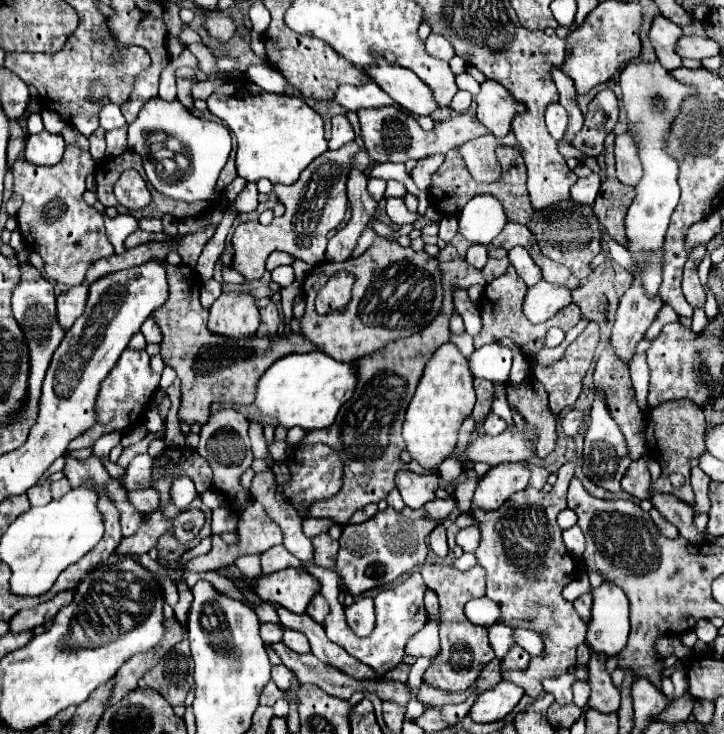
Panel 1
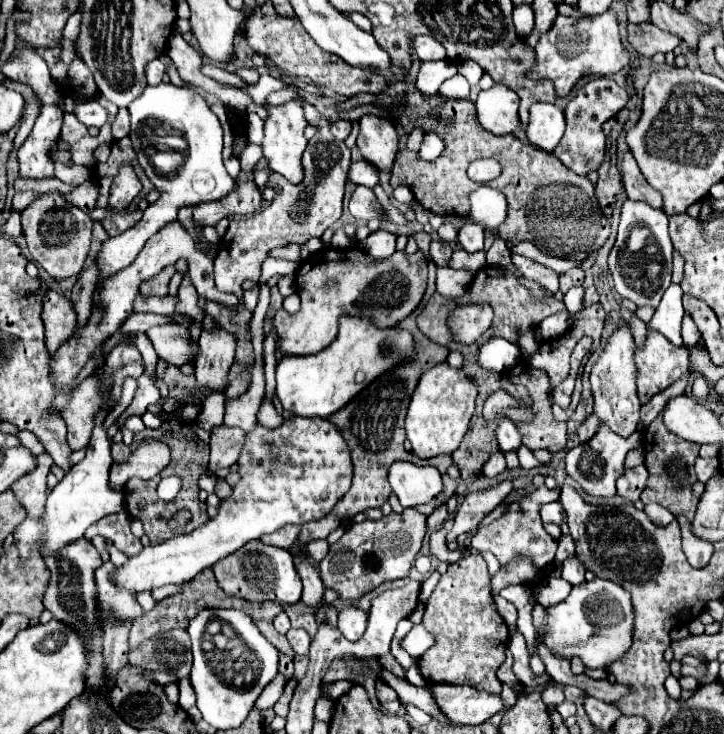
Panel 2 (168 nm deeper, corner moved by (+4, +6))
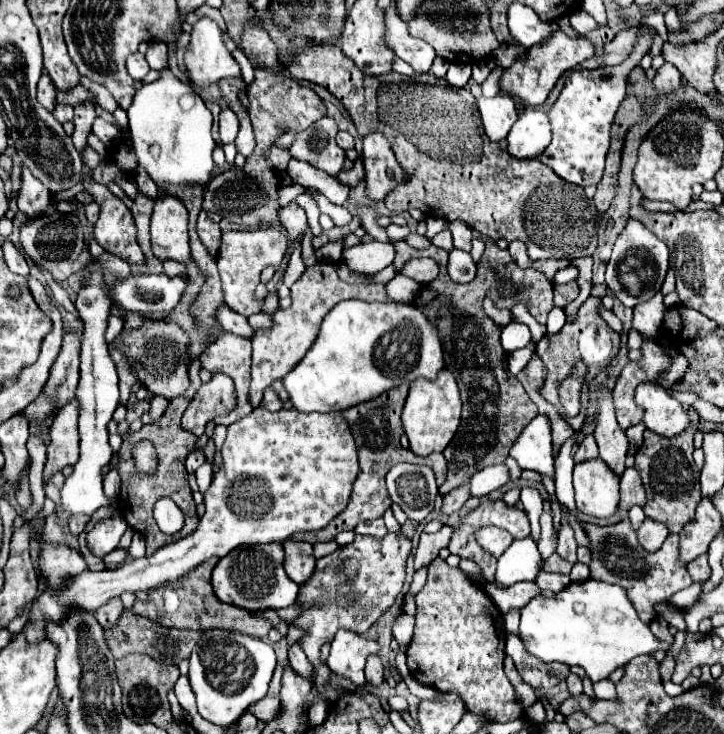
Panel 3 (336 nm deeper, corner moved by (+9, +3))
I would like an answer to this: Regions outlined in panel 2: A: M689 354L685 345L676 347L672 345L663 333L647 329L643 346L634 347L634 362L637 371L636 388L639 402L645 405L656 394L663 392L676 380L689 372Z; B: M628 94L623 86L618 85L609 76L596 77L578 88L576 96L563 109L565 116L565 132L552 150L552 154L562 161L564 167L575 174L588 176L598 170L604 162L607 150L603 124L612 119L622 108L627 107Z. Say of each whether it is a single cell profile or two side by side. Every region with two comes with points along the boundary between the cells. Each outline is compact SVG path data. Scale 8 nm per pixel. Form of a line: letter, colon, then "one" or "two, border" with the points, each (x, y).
A: one
B: one

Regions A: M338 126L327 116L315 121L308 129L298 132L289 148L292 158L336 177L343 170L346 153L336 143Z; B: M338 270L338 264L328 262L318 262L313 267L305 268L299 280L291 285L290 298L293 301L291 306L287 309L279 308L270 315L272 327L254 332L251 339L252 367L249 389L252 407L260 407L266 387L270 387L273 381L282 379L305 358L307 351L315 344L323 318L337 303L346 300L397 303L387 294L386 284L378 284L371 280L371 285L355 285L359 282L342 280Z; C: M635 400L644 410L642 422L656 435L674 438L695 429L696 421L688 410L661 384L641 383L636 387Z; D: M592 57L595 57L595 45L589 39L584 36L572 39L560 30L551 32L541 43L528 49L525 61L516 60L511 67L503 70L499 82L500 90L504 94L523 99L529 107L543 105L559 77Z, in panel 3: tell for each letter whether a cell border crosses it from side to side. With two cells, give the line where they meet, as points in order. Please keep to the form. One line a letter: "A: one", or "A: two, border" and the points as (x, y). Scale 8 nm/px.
A: one
B: one
C: one
D: one

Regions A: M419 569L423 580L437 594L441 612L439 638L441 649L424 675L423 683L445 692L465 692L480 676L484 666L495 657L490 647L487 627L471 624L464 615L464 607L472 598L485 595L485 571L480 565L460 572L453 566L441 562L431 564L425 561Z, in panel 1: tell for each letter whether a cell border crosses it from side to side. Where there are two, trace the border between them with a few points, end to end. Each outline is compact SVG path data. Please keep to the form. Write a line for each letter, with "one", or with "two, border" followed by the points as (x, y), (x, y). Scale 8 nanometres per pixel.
A: one

